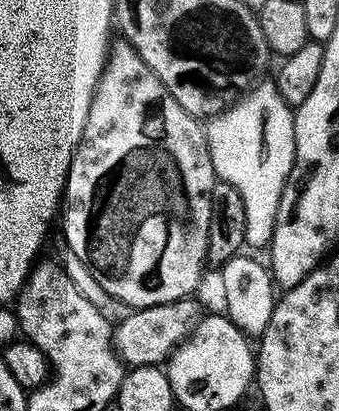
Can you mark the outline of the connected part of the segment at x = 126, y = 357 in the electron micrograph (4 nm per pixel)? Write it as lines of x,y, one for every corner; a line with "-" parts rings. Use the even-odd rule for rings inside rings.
193,299
172,301
146,309
126,312
126,317
113,327
113,350
126,366
156,365
168,362
177,346
182,345
203,316
203,310

